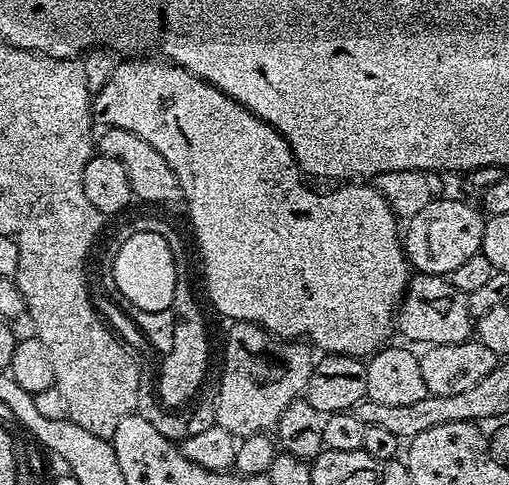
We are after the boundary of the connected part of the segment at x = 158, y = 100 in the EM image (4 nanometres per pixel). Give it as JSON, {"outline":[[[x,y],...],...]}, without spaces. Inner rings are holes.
{"outline":[[[122,60],[117,63],[115,71],[112,76],[108,78],[108,82],[104,84],[104,88],[96,93],[96,110],[99,115],[106,114],[107,123],[112,124],[113,129],[127,130],[136,136],[140,136],[140,140],[144,140],[148,144],[152,144],[152,148],[156,148],[156,152],[160,152],[160,156],[164,156],[164,160],[168,160],[168,168],[172,168],[172,172],[176,172],[176,180],[178,186],[182,190],[182,198],[186,206],[190,209],[190,222],[195,226],[194,234],[198,237],[198,246],[202,249],[202,262],[206,265],[206,270],[210,273],[210,302],[214,306],[218,306],[218,310],[222,314],[230,314],[233,321],[249,316],[257,316],[267,326],[274,326],[275,328],[284,328],[285,334],[306,334],[310,333],[316,336],[317,342],[325,344],[332,344],[327,351],[327,354],[351,354],[353,358],[365,359],[367,356],[383,349],[387,345],[390,330],[392,334],[392,327],[396,322],[396,311],[402,301],[402,296],[406,292],[406,284],[412,277],[412,267],[406,260],[406,252],[404,249],[403,239],[400,237],[400,222],[396,217],[393,208],[388,204],[388,200],[377,188],[370,188],[370,190],[330,190],[327,194],[321,194],[318,190],[309,190],[302,181],[304,175],[298,169],[298,162],[294,159],[294,153],[290,150],[290,145],[284,140],[284,136],[280,136],[280,132],[276,132],[276,128],[272,128],[264,120],[260,120],[248,108],[244,108],[236,100],[232,100],[224,92],[220,92],[220,88],[216,88],[212,84],[208,84],[202,78],[197,78],[192,72],[188,72],[183,66],[175,66],[174,63],[165,60]]]}

